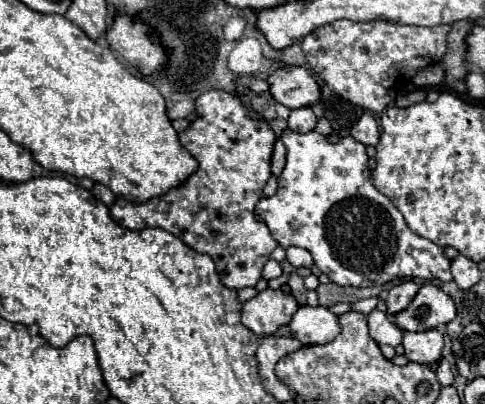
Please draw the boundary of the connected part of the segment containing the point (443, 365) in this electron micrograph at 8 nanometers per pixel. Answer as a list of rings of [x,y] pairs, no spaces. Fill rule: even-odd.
[[[440,359],[440,365],[438,365],[438,371],[436,371],[440,383],[446,387],[446,385],[452,385],[454,377],[452,377],[452,371],[450,371],[450,365],[446,359]]]

